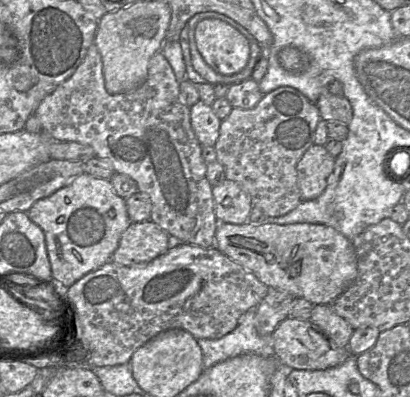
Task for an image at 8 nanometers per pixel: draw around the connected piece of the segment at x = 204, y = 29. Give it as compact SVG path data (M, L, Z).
M217 18L198 22L195 39L205 61L218 73L240 72L250 58L250 44L236 28Z

